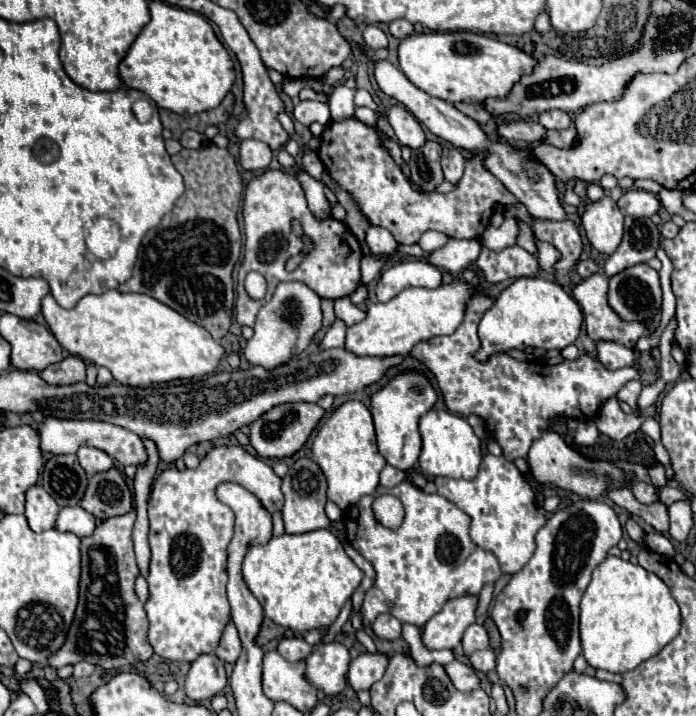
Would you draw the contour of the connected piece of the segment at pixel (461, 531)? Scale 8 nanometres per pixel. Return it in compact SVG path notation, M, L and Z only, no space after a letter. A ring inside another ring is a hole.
M410 480L384 492L400 498L406 510L404 522L396 532L378 532L378 520L372 512L372 502L376 500L378 490L376 494L364 496L354 508L348 508L342 518L348 542L376 570L376 582L364 594L360 610L364 626L372 626L378 614L388 612L402 624L424 628L424 624L438 614L450 598L478 596L482 586L494 584L502 576L496 556L472 544L468 534L470 516L444 500L444 496L426 494Z

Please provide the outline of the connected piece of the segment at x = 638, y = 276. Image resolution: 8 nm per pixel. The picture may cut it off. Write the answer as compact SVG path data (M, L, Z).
M638 264L638 266L626 268L624 272L614 274L608 280L608 304L626 322L644 320L646 324L652 324L662 310L662 290L660 290L658 272L648 264Z

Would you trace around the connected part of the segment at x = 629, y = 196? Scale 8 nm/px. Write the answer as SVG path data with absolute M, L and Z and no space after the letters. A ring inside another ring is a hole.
M632 188L626 190L620 198L618 198L618 208L628 214L628 216L652 216L658 212L660 202L654 194L640 190L640 188Z

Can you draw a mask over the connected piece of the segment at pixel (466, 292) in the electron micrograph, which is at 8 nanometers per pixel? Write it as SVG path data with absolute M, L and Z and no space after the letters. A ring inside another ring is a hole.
M454 280L452 284L442 284L434 290L408 288L386 304L370 304L366 318L354 326L348 326L344 348L356 356L404 356L416 342L428 340L428 336L452 334L462 324L464 300L472 294L474 288L462 280Z

